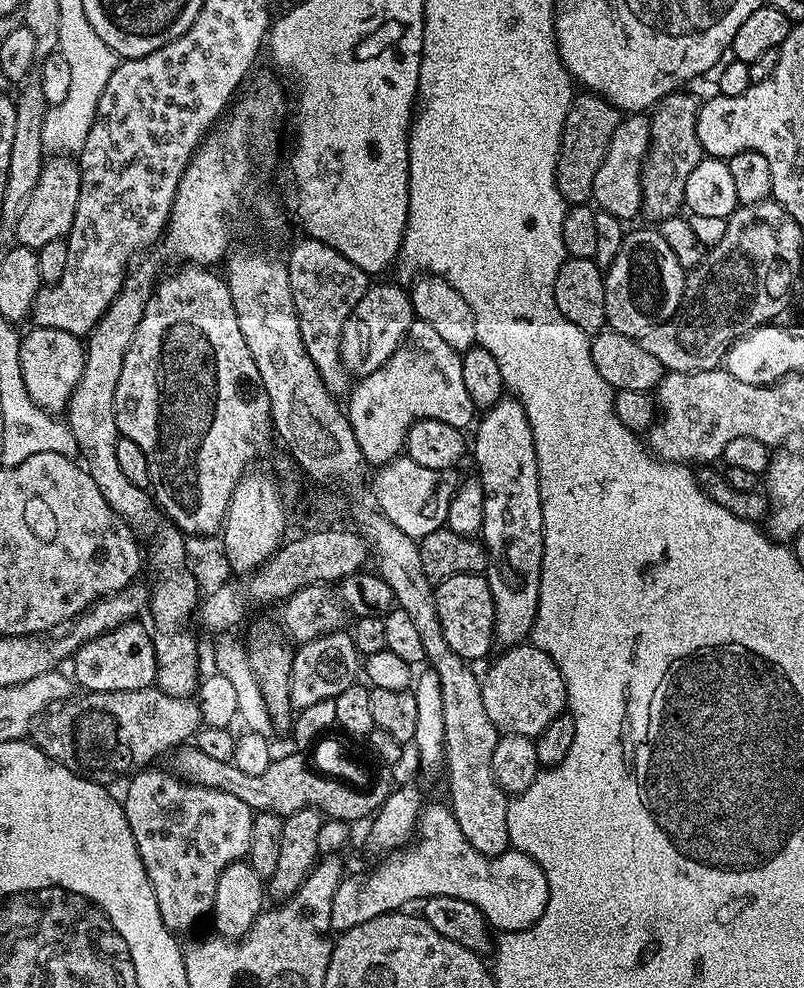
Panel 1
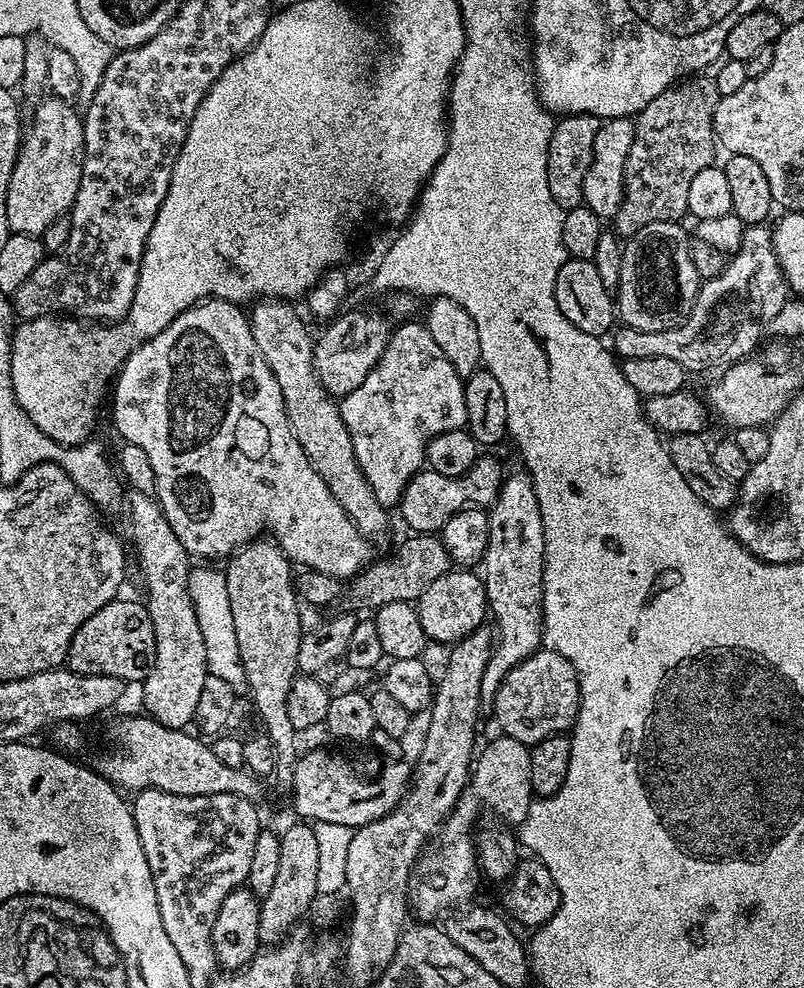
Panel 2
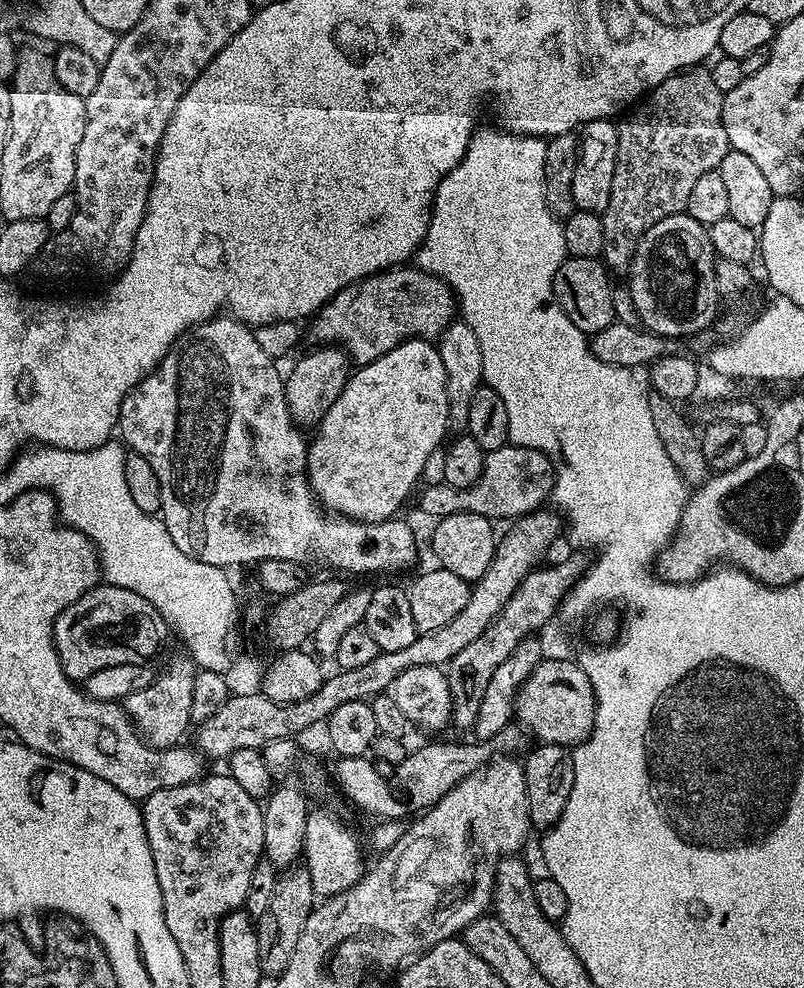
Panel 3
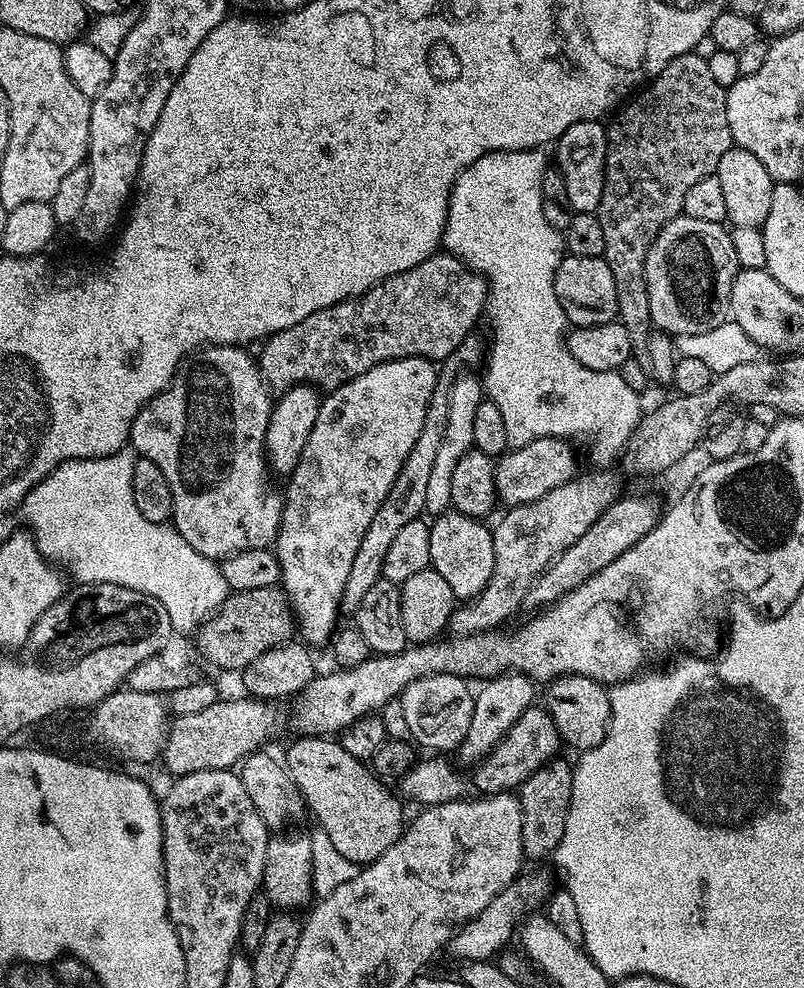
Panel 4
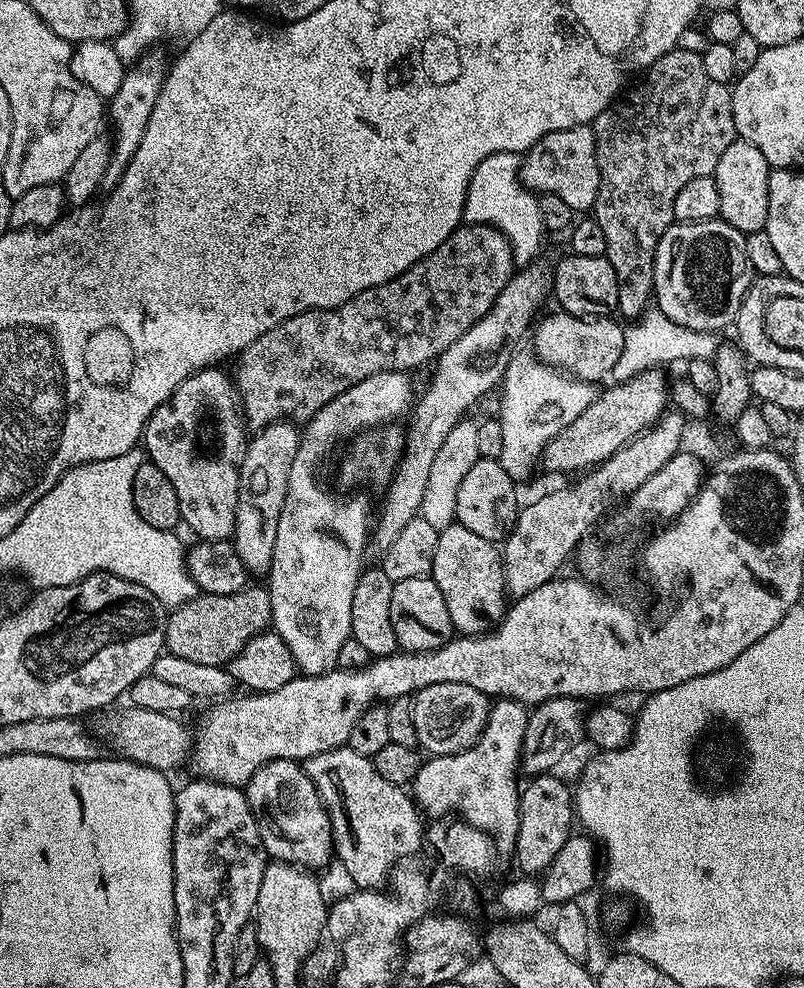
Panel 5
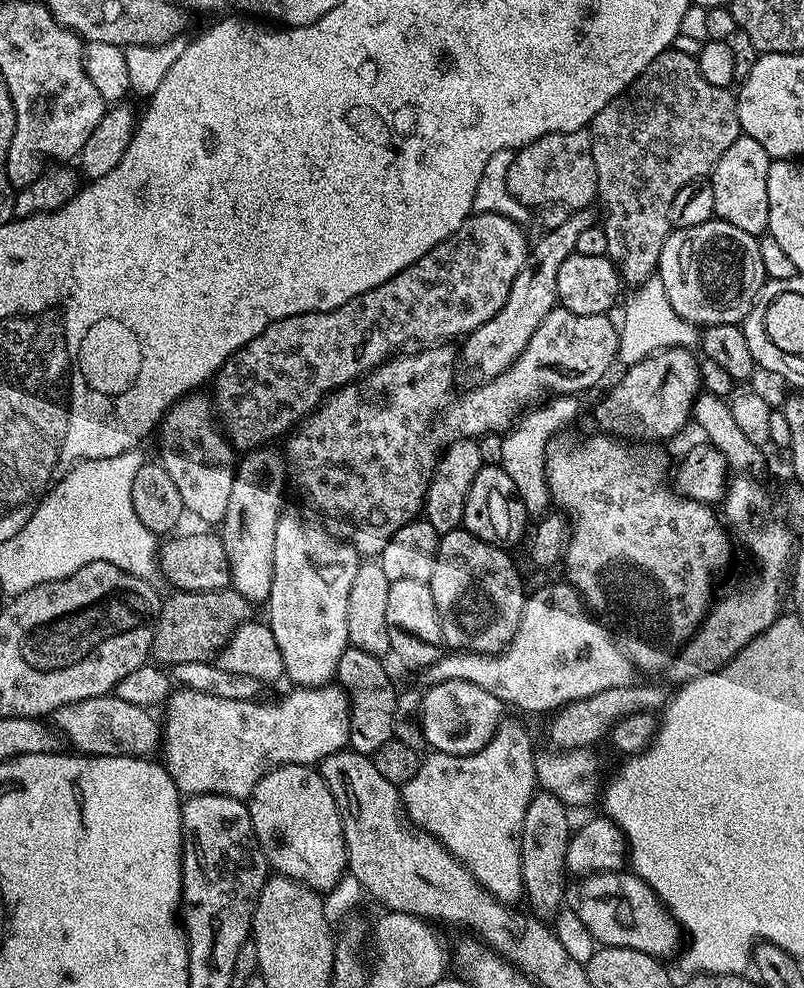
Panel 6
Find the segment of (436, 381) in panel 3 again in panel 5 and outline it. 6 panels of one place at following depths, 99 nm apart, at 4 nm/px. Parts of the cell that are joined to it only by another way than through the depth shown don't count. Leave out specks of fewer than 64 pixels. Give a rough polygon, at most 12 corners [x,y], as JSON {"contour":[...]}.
{"contour":[[374,374],[303,425],[266,573],[303,675],[338,665],[367,502],[316,473],[339,440],[414,404]]}

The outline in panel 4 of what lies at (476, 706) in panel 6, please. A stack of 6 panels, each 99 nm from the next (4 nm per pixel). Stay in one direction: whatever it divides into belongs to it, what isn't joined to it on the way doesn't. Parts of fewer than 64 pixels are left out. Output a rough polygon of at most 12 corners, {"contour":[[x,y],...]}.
{"contour":[[434,674],[400,693],[412,740],[448,754],[476,701],[462,676]]}

